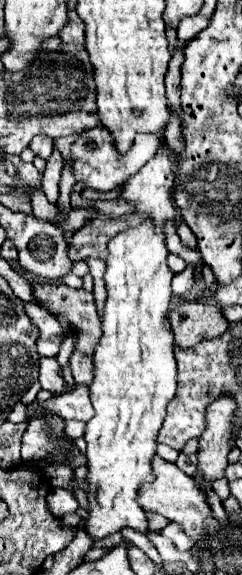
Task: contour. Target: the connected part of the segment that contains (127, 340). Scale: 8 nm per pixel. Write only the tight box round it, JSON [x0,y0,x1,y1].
[84,142,178,540]

